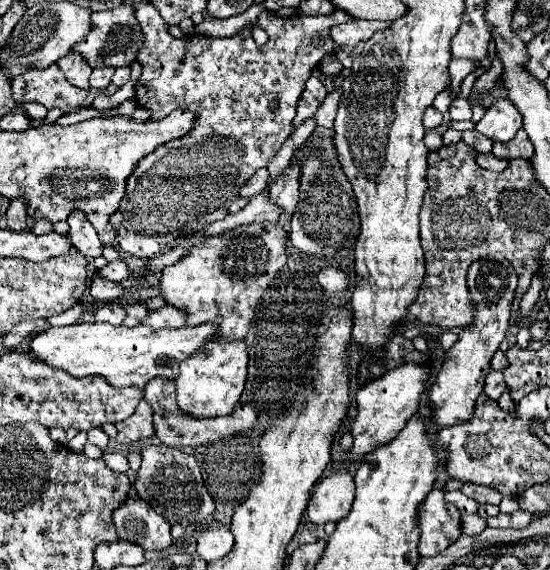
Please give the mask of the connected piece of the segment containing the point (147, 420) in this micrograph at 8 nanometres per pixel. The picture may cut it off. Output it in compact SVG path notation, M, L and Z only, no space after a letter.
M147 399L139 401L135 413L129 419L115 425L117 431L119 431L117 441L119 443L133 443L133 441L139 441L139 439L153 437L155 431L153 431L151 417L153 417L153 411L151 411L151 405L147 403Z

